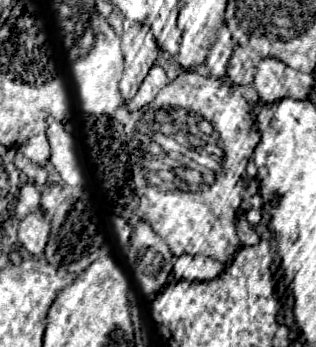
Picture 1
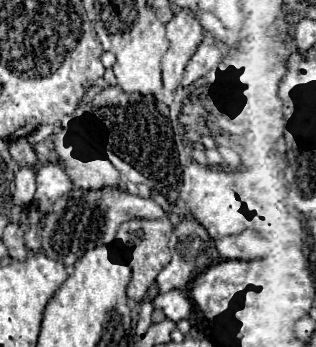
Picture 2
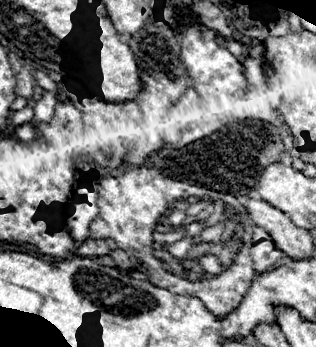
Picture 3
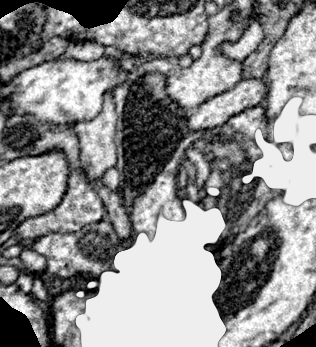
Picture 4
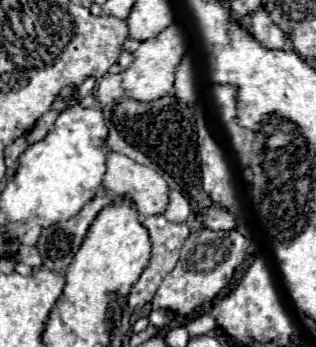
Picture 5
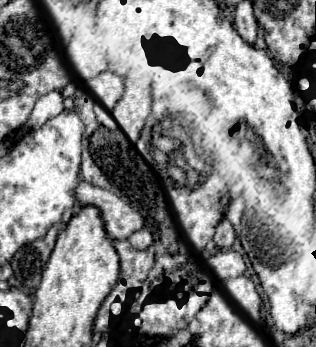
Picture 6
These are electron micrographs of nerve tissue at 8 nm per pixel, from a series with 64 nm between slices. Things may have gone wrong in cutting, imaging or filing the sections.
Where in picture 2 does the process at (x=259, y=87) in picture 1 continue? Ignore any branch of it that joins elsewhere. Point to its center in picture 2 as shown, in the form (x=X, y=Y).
(x=309, y=33)

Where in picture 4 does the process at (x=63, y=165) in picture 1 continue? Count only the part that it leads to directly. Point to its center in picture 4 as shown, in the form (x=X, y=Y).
(x=98, y=149)

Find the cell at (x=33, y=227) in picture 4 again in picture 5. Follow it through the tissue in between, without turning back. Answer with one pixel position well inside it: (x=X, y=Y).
(x=169, y=240)

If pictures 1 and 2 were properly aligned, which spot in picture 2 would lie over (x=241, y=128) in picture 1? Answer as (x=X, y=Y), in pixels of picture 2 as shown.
(x=280, y=99)

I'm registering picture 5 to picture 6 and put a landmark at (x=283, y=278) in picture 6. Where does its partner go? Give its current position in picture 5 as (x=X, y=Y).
(x=300, y=256)

